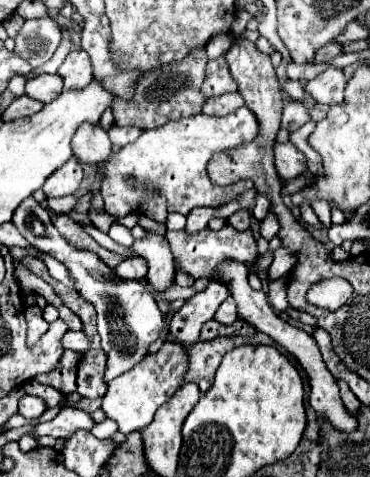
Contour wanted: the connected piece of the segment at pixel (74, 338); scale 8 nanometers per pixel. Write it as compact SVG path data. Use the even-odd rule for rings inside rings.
M67 331L63 337L63 347L79 353L79 351L89 349L89 339L85 337L83 331Z

